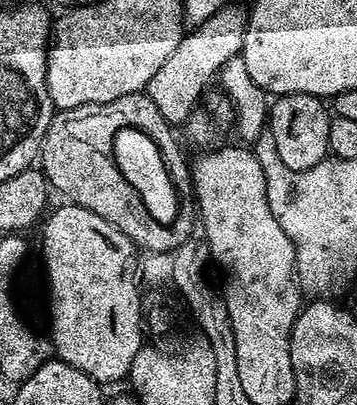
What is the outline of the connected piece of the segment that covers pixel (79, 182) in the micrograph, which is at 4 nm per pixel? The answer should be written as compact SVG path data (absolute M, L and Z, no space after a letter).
M61 112L51 119L51 127L45 132L41 169L46 174L52 191L61 192L74 205L96 212L97 216L109 221L128 236L136 249L144 253L172 253L183 246L181 244L190 236L194 226L196 229L197 214L194 209L180 209L176 220L169 226L156 222L147 211L137 190L118 170L110 153L102 145L81 140L81 136L77 136L71 126L61 126Z

